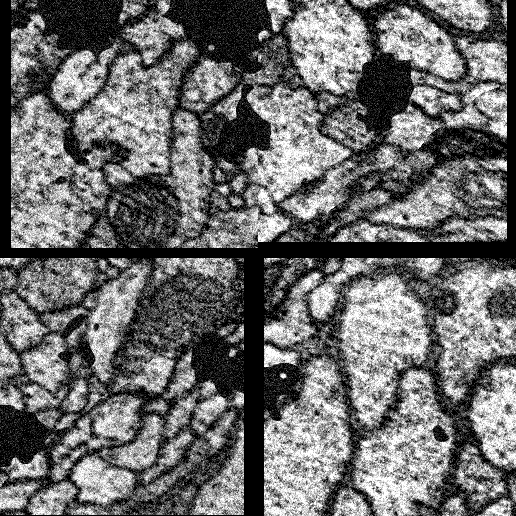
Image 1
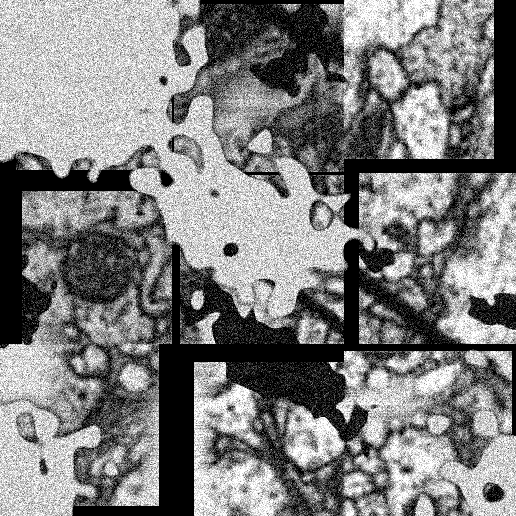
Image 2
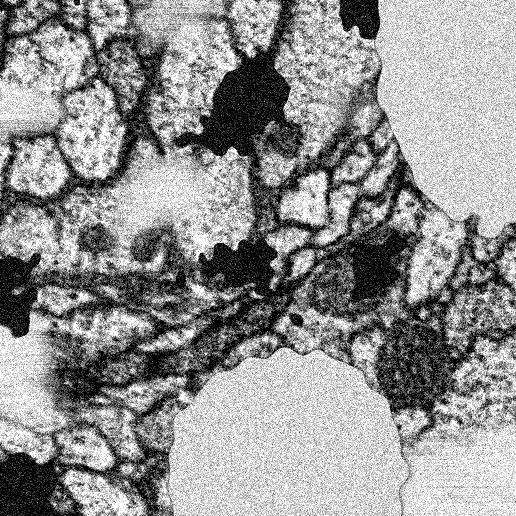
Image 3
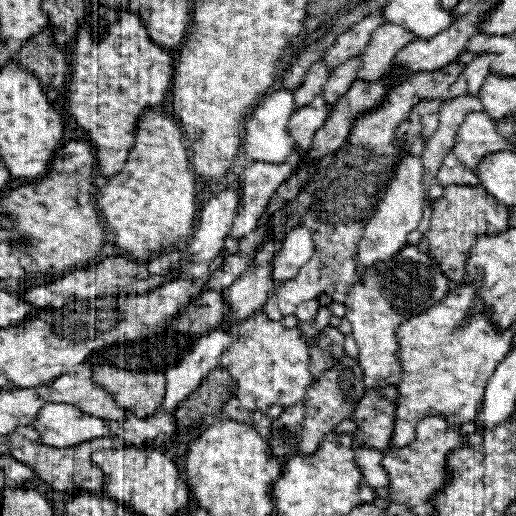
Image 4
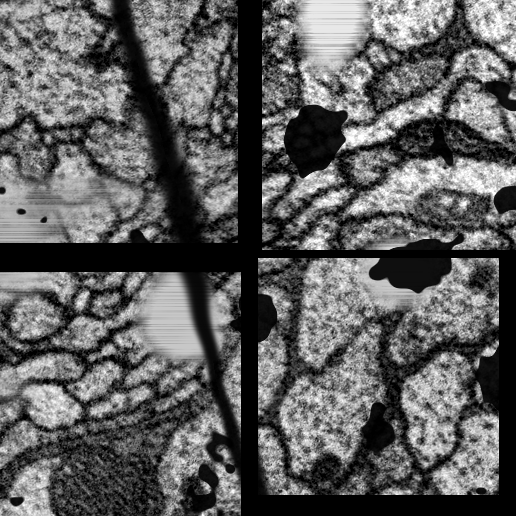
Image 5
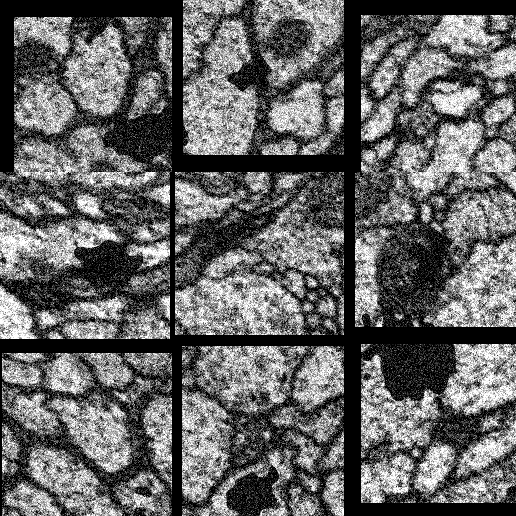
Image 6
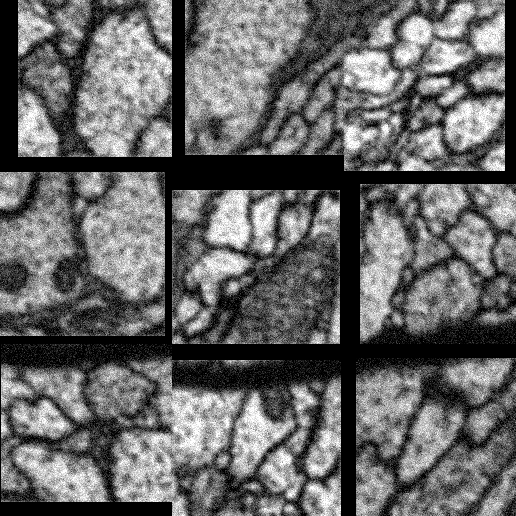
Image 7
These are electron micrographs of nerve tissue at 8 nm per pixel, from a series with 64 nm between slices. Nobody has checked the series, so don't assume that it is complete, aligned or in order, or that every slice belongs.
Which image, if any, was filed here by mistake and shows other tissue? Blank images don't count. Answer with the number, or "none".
2

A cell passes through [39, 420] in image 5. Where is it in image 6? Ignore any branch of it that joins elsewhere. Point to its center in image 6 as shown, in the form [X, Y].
[463, 32]

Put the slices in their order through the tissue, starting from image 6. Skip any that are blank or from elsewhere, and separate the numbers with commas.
6, 3, 7, 1, 4, 5

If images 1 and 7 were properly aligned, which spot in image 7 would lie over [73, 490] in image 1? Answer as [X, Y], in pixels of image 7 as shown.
[402, 60]

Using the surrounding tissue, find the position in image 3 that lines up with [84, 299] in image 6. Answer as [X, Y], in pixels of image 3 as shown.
[97, 383]

